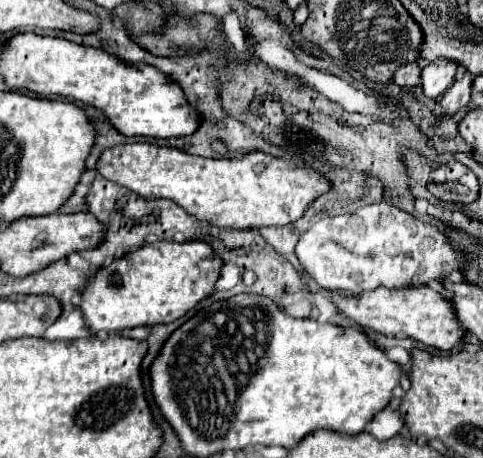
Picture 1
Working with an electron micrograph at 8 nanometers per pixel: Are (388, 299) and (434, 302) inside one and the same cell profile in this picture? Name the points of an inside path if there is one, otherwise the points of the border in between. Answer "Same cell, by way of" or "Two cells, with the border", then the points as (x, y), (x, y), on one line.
Same cell, by way of (407, 311)

